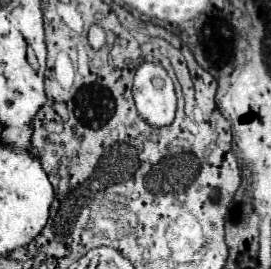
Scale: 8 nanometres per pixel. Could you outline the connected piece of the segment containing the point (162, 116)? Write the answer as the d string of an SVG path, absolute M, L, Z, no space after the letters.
M146 62L135 73L133 98L138 114L152 126L162 128L174 122L176 94L168 72Z

